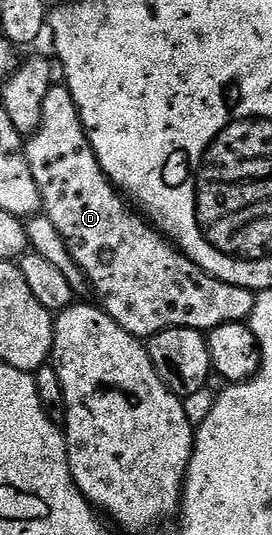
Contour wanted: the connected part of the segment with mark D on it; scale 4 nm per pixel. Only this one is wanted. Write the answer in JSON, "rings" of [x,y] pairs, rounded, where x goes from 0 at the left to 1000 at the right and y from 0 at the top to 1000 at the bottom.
{"rings":[[[191,155],[180,176],[165,176],[165,191],[151,191],[151,236],[96,264],[92,275],[121,340],[136,340],[154,402],[173,404],[224,437],[268,490],[320,514],[331,544],[342,553],[349,546],[346,559],[360,574],[397,583],[415,602],[441,606],[474,624],[551,632],[625,613],[721,613],[757,624],[816,606],[919,600],[941,555],[926,540],[783,520],[673,477],[522,402],[467,391],[471,376],[393,335],[357,303],[349,282],[305,241],[283,191],[268,191],[268,176],[246,166],[243,155]]]}

